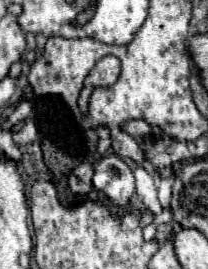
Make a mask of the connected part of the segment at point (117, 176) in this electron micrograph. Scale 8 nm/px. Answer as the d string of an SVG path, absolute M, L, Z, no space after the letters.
M117 155L103 157L99 161L99 165L95 167L95 173L93 173L91 181L93 181L93 187L103 191L107 201L117 209L127 207L129 199L135 193L133 171Z

